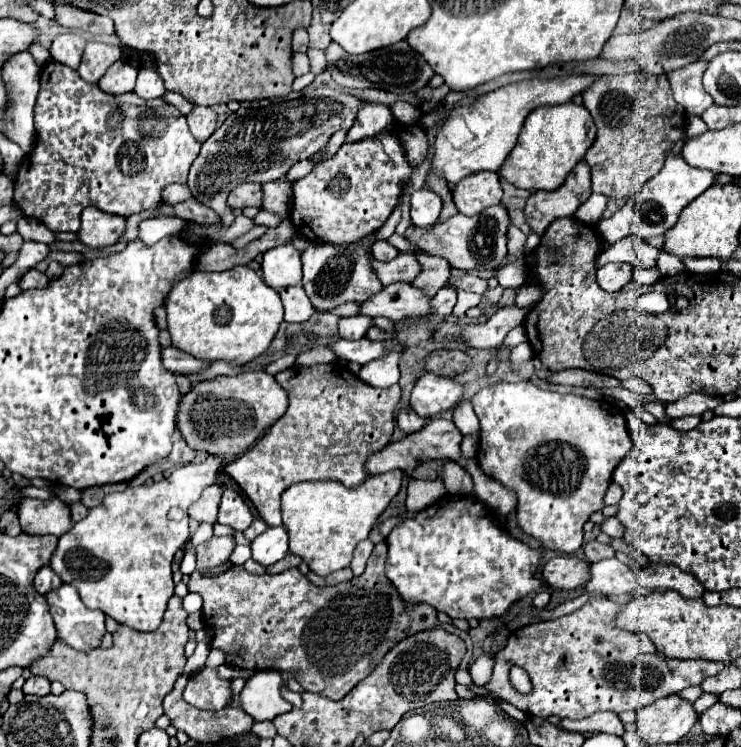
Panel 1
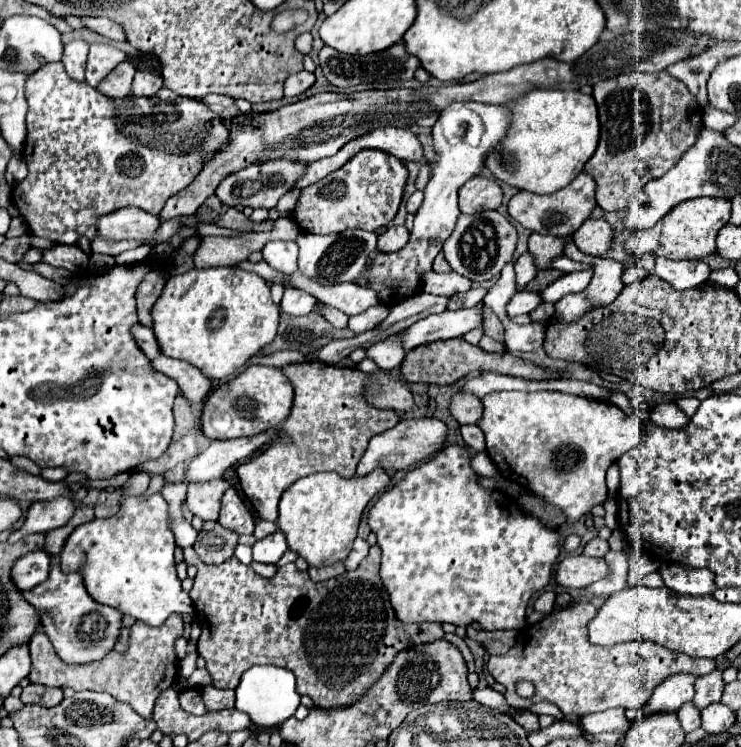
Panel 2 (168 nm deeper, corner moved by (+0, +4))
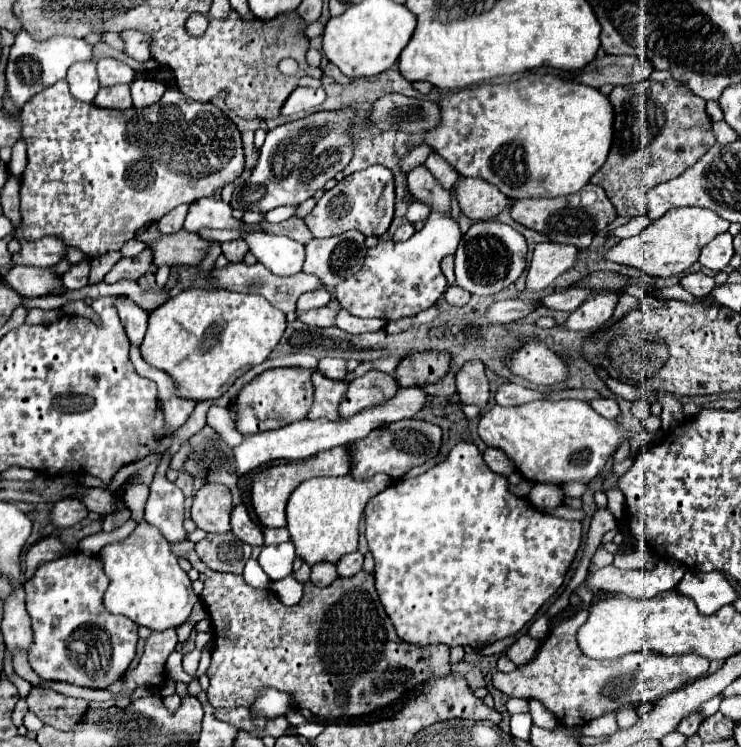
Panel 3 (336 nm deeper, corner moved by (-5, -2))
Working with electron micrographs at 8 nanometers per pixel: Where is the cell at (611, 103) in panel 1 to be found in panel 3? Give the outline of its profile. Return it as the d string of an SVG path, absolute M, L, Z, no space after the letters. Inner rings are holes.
M648 79L642 83L618 85L612 89L608 99L614 107L614 147L610 149L606 163L592 175L590 183L600 185L606 191L620 217L632 219L646 213L648 189L678 177L684 169L694 165L716 143L716 139L712 133L712 121L704 109L706 101L674 79L668 79L668 83L656 83Z

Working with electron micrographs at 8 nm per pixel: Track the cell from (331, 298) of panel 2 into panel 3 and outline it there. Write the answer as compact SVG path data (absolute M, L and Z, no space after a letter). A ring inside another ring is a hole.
M230 263L226 269L214 269L210 275L202 277L196 273L194 267L182 267L180 269L180 279L184 283L184 289L192 287L194 285L204 285L206 281L216 281L218 287L224 287L228 291L238 291L238 293L256 293L256 295L262 295L264 299L268 299L276 309L288 313L288 311L294 311L296 307L296 301L300 295L308 293L308 291L316 291L316 289L326 289L320 279L316 279L316 275L306 275L306 273L296 273L296 275L290 275L290 277L278 277L274 273L270 273L264 265L256 263L256 265L246 265L246 263Z

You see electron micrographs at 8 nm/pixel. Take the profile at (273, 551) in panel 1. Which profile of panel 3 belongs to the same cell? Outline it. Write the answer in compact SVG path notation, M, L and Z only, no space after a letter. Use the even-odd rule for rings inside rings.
M288 541L288 543L280 543L272 547L262 547L258 563L272 581L278 581L292 573L294 557L296 557L294 545Z

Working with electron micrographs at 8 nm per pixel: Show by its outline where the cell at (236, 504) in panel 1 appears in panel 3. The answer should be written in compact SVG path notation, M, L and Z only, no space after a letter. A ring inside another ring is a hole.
M242 503L232 509L230 527L232 527L232 533L238 539L242 539L244 543L248 543L248 545L262 545L264 543L262 529L252 523L252 519L248 517L248 511L246 511L246 507Z

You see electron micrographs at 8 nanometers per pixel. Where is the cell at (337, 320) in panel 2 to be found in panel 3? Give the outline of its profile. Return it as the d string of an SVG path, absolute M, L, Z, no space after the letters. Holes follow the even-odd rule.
M326 305L322 309L314 309L314 311L306 311L302 315L298 315L298 319L302 323L314 325L314 327L332 327L336 323L336 315L338 309L334 305Z

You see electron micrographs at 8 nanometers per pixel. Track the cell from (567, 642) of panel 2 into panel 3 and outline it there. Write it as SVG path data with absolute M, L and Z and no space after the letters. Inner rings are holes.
M580 611L574 617L556 623L528 663L518 665L512 673L496 671L492 675L494 687L510 697L538 699L558 719L564 719L568 727L582 727L600 715L620 711L628 705L640 705L648 701L654 703L666 693L676 691L708 673L710 661L694 653L666 657L654 651L638 651L618 659L590 659L576 643L576 631L586 619L588 611Z

